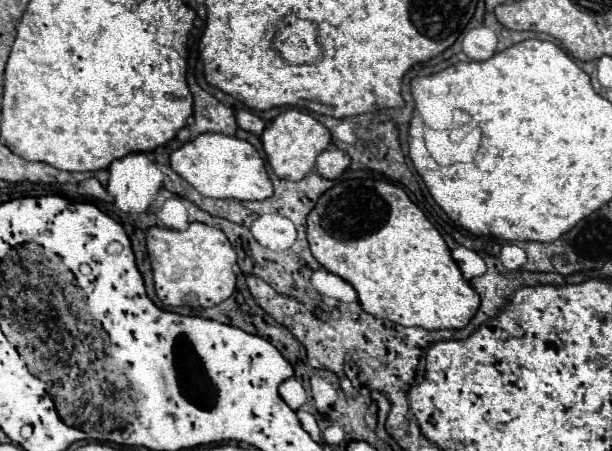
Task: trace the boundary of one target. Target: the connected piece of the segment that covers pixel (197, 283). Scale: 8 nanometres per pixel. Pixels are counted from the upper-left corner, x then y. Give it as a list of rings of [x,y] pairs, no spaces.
[[[192,222],[186,230],[172,230],[164,226],[152,226],[146,232],[146,250],[148,258],[152,264],[154,272],[154,288],[158,298],[166,306],[190,306],[190,308],[210,308],[226,298],[232,296],[236,288],[236,274],[234,274],[234,264],[236,264],[236,250],[232,248],[230,240],[220,228],[212,228],[202,222]]]

